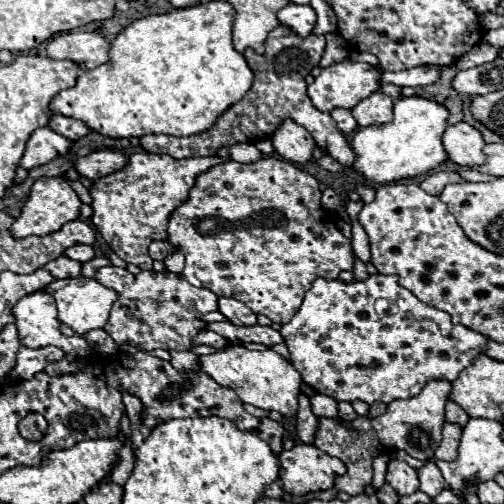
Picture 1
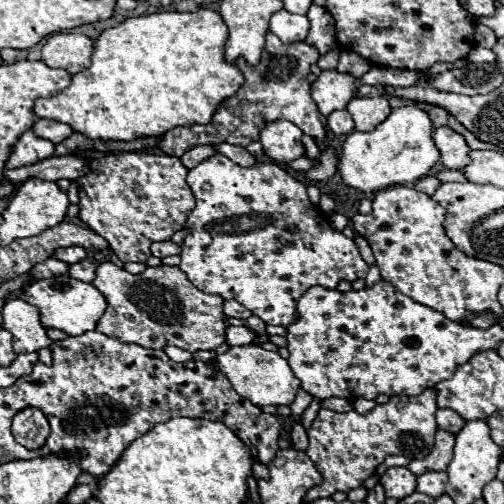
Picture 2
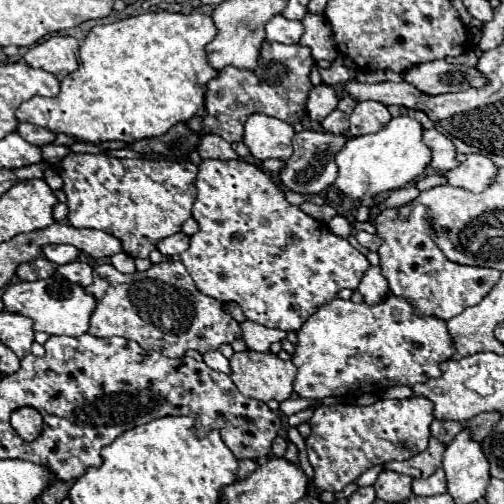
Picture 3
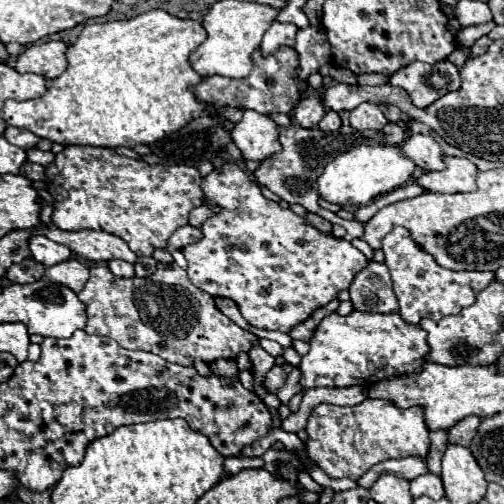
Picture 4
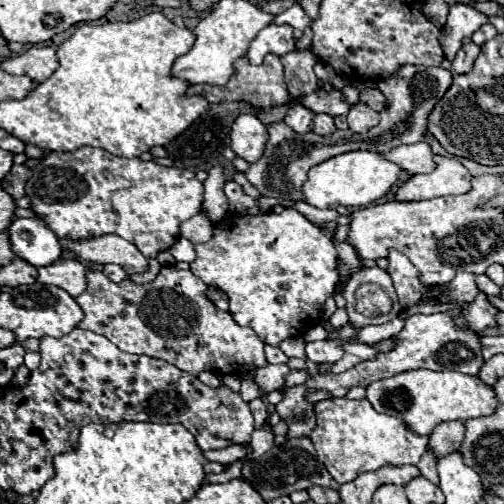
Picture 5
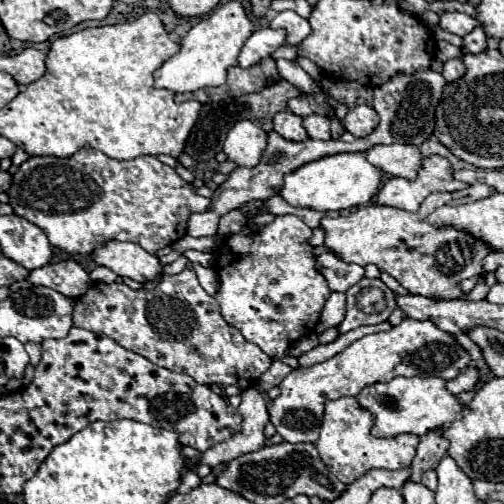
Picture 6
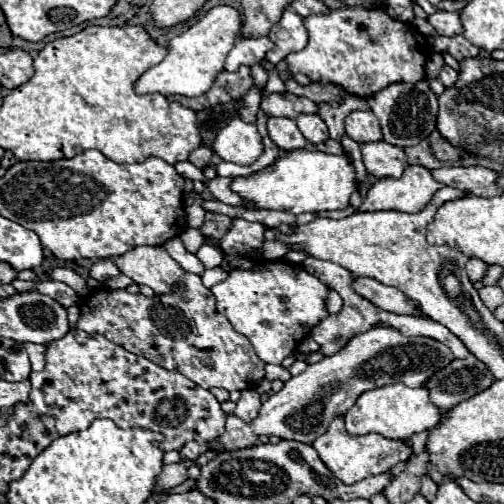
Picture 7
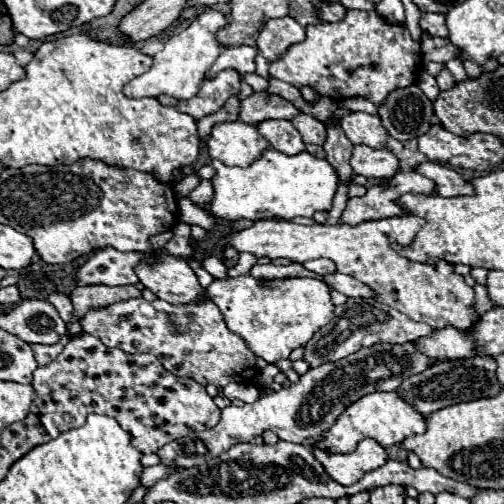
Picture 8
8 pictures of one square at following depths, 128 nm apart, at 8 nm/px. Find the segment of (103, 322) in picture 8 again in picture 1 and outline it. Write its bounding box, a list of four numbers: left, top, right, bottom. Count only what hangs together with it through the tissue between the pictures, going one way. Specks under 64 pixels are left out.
[96,266,218,350]

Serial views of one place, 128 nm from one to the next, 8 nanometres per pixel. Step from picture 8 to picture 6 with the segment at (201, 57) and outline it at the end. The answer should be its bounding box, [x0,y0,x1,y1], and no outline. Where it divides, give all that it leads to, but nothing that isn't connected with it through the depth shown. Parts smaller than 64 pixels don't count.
[154,2,254,92]

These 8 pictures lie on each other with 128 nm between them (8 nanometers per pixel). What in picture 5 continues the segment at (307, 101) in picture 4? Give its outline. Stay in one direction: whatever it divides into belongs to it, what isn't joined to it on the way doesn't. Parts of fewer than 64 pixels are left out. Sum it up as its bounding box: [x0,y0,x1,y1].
[284,104,314,134]

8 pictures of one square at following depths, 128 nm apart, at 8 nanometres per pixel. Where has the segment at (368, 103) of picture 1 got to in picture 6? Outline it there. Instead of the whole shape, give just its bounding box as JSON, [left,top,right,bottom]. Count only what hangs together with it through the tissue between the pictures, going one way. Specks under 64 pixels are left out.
[344,106,378,138]

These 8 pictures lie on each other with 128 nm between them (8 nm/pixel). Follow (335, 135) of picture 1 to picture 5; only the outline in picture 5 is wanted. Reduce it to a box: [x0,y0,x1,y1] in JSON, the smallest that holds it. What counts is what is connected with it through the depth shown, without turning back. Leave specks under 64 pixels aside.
[190,56,288,108]

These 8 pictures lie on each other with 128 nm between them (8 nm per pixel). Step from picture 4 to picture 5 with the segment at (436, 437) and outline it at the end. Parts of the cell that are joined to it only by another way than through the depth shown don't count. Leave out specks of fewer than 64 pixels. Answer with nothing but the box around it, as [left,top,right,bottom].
[416,450,438,484]

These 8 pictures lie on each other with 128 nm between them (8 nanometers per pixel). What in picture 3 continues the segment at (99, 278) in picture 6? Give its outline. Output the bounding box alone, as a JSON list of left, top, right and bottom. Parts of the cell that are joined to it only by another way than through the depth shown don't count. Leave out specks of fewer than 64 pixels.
[110,252,136,274]

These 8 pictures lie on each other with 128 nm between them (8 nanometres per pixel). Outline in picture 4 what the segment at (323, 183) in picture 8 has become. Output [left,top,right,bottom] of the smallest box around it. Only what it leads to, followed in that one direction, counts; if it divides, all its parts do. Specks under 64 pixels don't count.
[318,146,416,206]

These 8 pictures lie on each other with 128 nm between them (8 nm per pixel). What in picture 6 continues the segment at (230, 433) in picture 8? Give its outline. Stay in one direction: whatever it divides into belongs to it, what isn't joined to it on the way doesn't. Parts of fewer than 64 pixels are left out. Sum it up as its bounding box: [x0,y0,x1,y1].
[268,318,468,442]

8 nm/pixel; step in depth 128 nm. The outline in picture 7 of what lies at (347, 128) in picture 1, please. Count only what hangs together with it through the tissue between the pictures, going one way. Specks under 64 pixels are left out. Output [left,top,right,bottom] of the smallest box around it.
[296,114,328,144]

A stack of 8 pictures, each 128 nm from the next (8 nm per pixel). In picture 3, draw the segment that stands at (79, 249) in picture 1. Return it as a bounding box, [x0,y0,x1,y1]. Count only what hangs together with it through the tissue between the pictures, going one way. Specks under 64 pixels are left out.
[42,244,78,266]

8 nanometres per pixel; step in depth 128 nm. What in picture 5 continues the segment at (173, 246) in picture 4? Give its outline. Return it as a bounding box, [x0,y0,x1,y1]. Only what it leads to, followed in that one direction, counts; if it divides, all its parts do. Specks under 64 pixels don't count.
[180,212,214,244]

